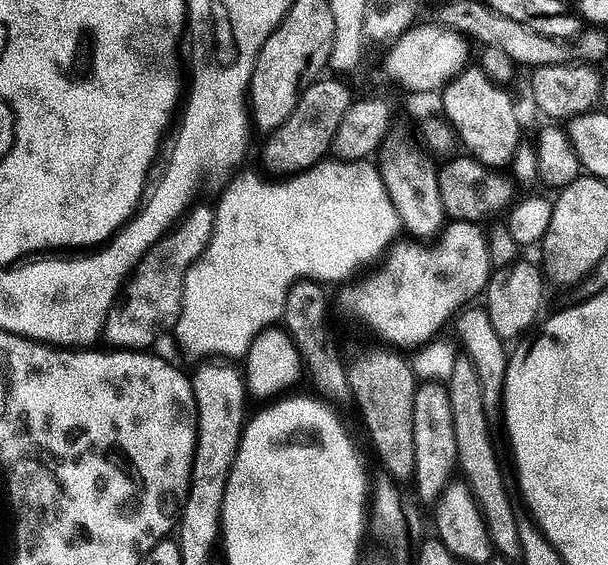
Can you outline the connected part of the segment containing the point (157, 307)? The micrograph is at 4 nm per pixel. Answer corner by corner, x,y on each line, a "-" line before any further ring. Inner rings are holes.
198,203
190,207
184,213
183,219
170,231
169,235
163,237
147,255
141,259
141,263
133,269
132,276
122,287
118,297
113,302
113,308
109,311
109,317
105,319
105,331
103,340
110,349
123,352
149,352
152,344
170,330
173,330
181,314
181,303
184,298
184,280
188,271
204,254
205,248
212,240
213,228
217,224
217,214
212,207

